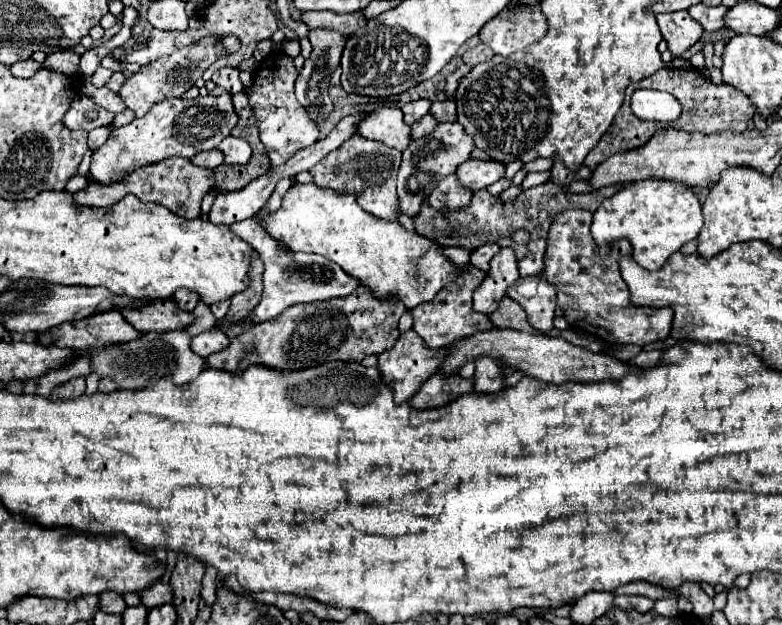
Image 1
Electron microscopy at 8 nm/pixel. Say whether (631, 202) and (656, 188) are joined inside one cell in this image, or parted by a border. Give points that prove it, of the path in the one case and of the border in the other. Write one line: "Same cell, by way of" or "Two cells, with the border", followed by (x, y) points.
Same cell, by way of (643, 192)

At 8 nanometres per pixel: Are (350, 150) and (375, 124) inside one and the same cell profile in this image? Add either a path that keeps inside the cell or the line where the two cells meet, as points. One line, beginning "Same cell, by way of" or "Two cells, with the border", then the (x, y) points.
Two cells, with the border (356, 134), (361, 135), (361, 137), (365, 137), (365, 139), (370, 139), (373, 141), (384, 143), (386, 146), (398, 149), (400, 152), (402, 152)

